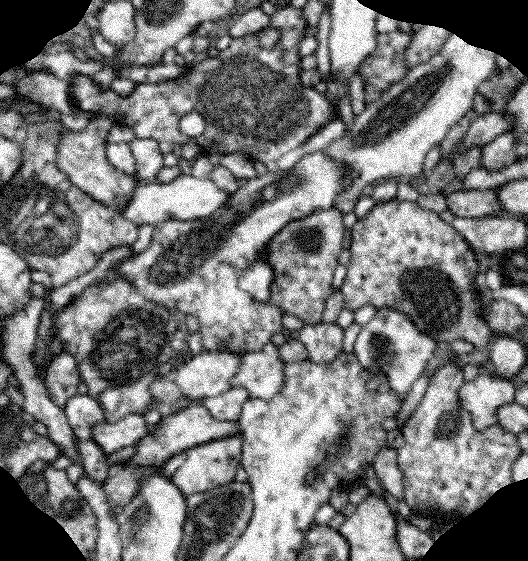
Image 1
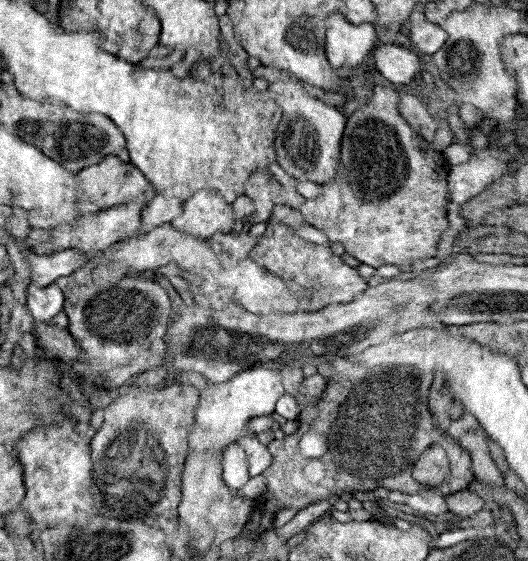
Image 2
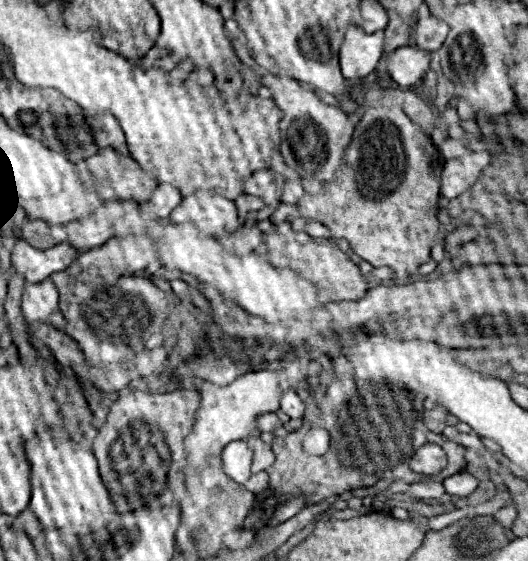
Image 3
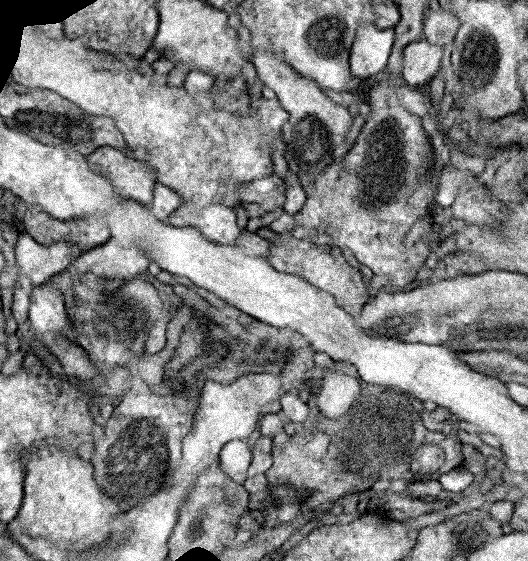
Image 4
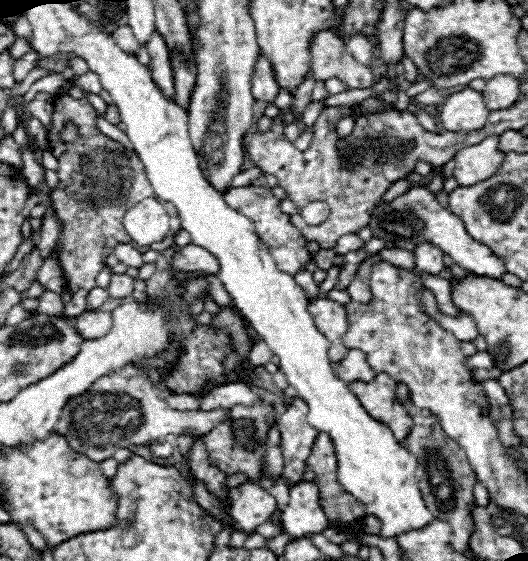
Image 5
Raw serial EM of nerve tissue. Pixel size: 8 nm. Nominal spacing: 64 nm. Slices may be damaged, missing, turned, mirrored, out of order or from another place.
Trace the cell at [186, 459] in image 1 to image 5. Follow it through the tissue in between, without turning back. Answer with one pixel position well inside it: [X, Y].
[378, 397]

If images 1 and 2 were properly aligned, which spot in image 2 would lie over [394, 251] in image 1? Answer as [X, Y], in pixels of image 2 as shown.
[383, 222]

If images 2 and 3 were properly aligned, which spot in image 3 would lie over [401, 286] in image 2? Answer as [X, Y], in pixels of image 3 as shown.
[398, 292]

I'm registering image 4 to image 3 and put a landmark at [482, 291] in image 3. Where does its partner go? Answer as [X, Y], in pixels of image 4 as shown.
[478, 297]

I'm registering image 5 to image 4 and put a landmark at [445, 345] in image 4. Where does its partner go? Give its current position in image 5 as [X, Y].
[184, 107]

